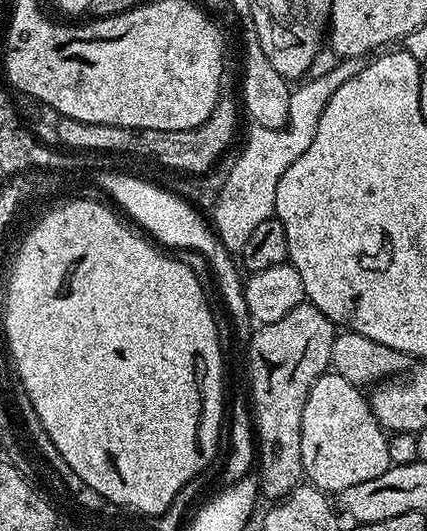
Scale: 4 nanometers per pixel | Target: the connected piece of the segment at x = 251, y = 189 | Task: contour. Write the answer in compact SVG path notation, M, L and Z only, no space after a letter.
M367 54L340 58L337 66L330 67L325 74L301 81L297 85L301 86L292 90L288 122L283 130L271 130L257 125L251 127L252 131L244 142L244 151L235 155L233 171L215 195L215 202L210 209L211 225L221 244L229 252L246 248L246 240L250 240L254 228L258 228L262 220L275 215L278 180L282 180L286 168L290 168L290 164L294 164L294 160L298 160L298 156L302 156L302 152L310 148L314 132L318 132L318 120L322 120L322 112L326 112L326 104L330 104L330 96L334 96L334 92L338 92L338 88L342 88L342 84L346 84L350 76L358 76L358 72L362 72L369 61Z

